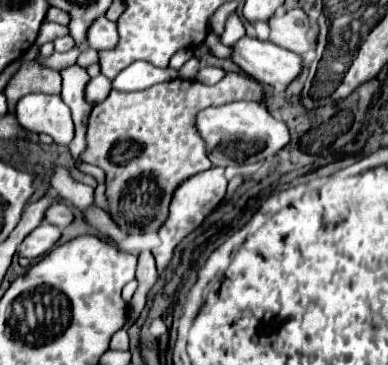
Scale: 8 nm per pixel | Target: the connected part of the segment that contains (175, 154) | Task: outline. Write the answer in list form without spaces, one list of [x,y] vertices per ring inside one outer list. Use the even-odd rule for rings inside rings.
[[[228,72],[218,84],[206,86],[198,80],[176,78],[170,82],[154,84],[136,92],[116,92],[112,90],[108,98],[96,104],[88,116],[86,128],[86,150],[80,154],[82,162],[90,162],[100,166],[106,172],[106,198],[108,198],[108,214],[122,230],[140,228],[142,232],[158,232],[158,228],[168,218],[168,206],[174,190],[188,178],[198,172],[210,168],[210,160],[206,158],[206,148],[202,140],[198,140],[198,130],[194,130],[194,118],[198,110],[208,106],[220,106],[234,100],[262,100],[262,86],[252,78]]]

